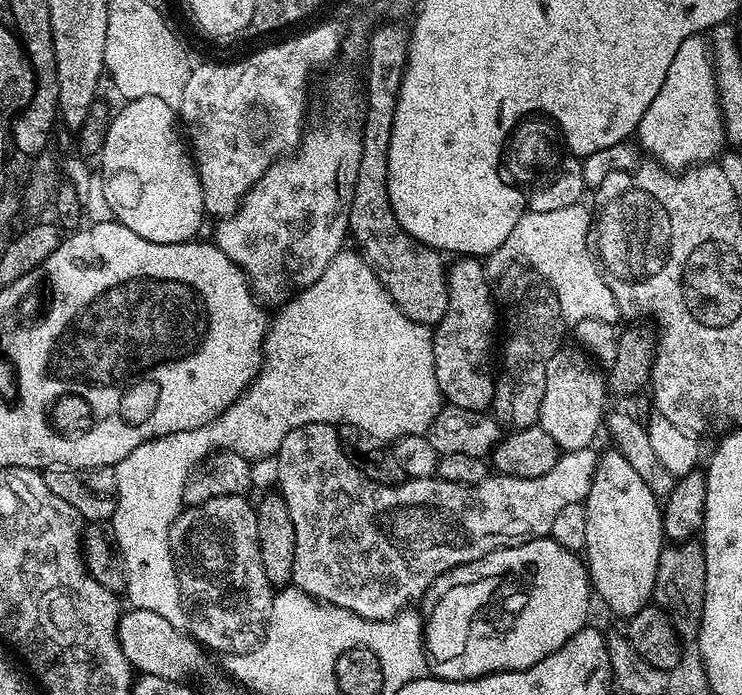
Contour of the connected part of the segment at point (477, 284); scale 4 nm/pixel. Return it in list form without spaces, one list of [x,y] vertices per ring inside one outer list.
[[[456,258],[451,261],[450,267],[447,269],[448,273],[448,309],[444,317],[440,319],[439,324],[435,325],[432,341],[434,342],[434,370],[438,378],[438,386],[440,387],[440,395],[451,407],[461,408],[462,410],[474,410],[475,412],[482,412],[492,407],[492,399],[496,393],[496,376],[494,375],[494,368],[492,372],[492,335],[497,335],[498,332],[498,308],[494,303],[494,288],[488,285],[490,279],[489,273],[486,271],[485,265],[476,258]]]

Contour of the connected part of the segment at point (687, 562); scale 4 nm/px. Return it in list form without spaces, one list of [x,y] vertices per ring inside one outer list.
[[[688,539],[665,545],[659,556],[653,601],[668,613],[677,635],[685,641],[699,637],[701,616],[704,613],[705,584],[705,554],[701,541]]]

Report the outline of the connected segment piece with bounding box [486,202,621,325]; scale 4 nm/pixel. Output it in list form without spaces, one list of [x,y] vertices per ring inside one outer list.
[[[579,202],[572,206],[562,206],[560,210],[525,210],[518,218],[514,230],[510,230],[510,238],[506,238],[498,250],[486,257],[486,268],[489,273],[503,274],[519,262],[534,270],[540,279],[552,287],[565,321],[601,320],[615,325],[621,319],[618,302],[614,302],[614,294],[610,294],[610,286],[606,286],[592,254],[592,212],[583,206]]]

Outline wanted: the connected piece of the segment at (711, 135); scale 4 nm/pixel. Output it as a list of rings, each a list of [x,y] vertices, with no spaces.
[[[703,35],[686,38],[686,42],[678,46],[670,70],[666,70],[662,90],[658,90],[646,114],[642,114],[638,144],[660,167],[676,174],[685,168],[715,161],[720,147],[725,147],[724,118],[719,106],[712,53],[709,41]]]

